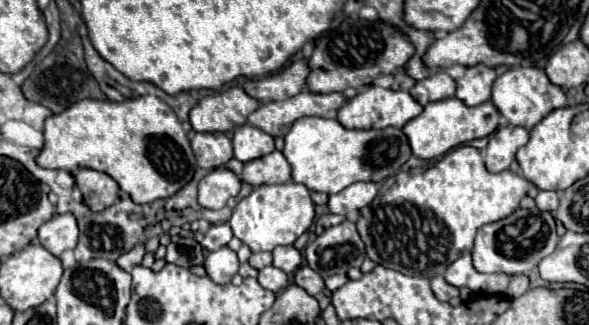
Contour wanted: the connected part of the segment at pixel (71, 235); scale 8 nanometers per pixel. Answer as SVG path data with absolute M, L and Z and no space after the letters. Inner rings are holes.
M55 214L39 228L39 242L53 256L61 256L63 250L73 250L77 244L77 222L73 214Z

